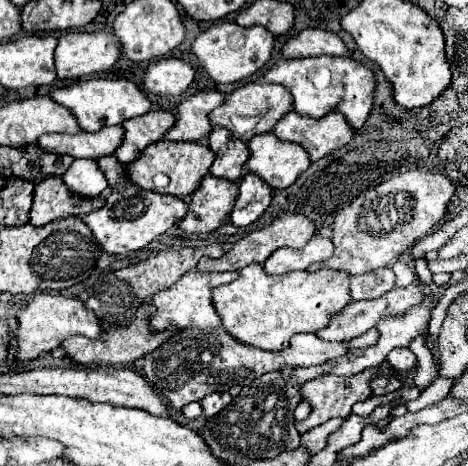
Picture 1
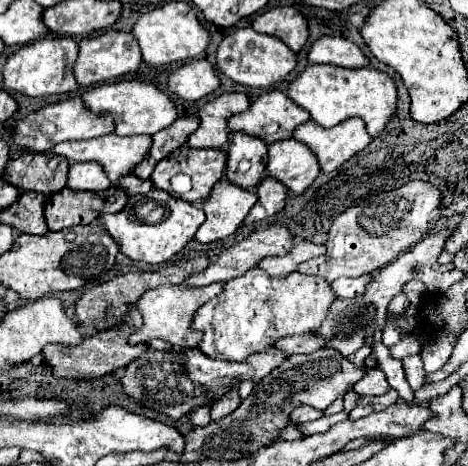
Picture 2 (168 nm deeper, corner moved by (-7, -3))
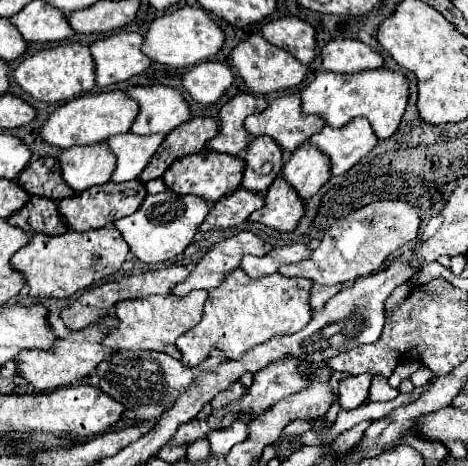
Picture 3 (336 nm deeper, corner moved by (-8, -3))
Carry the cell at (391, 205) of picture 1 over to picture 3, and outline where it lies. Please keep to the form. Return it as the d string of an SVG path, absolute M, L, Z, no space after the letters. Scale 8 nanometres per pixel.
M376 201L352 211L348 217L336 221L322 237L318 249L306 261L280 267L278 273L284 277L304 277L320 285L336 285L354 281L370 273L380 271L390 253L416 239L420 227L420 211L412 203L404 201Z

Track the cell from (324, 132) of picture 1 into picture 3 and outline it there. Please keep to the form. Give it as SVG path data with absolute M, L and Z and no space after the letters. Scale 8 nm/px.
M356 117L352 119L352 123L340 129L332 129L326 125L324 131L316 133L310 139L310 143L330 157L332 175L344 175L350 167L354 167L364 155L374 149L378 137L374 135L368 119Z

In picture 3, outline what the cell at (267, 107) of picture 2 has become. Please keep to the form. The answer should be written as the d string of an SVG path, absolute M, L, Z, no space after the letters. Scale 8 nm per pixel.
M280 95L260 115L250 115L244 123L250 135L272 137L286 153L294 153L314 133L322 131L326 121L320 115L302 113L300 95Z

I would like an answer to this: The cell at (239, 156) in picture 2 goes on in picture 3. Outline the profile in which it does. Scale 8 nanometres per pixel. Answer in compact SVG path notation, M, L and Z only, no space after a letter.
M254 137L246 151L246 169L242 187L254 193L266 191L282 171L282 149L270 137Z

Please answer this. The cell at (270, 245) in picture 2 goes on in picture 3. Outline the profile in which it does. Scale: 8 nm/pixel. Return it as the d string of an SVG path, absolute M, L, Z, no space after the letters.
M240 231L238 235L232 235L218 245L214 245L192 269L192 273L186 277L186 281L178 283L172 293L178 297L186 297L190 291L204 289L210 291L222 283L222 279L238 267L240 259L244 255L256 255L262 257L266 253L264 241L250 233L250 231Z

